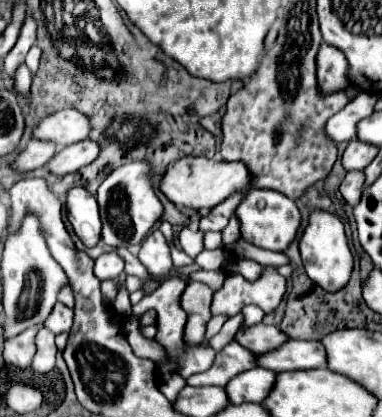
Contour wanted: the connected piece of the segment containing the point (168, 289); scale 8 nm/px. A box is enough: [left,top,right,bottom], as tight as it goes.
[132,276,215,378]

